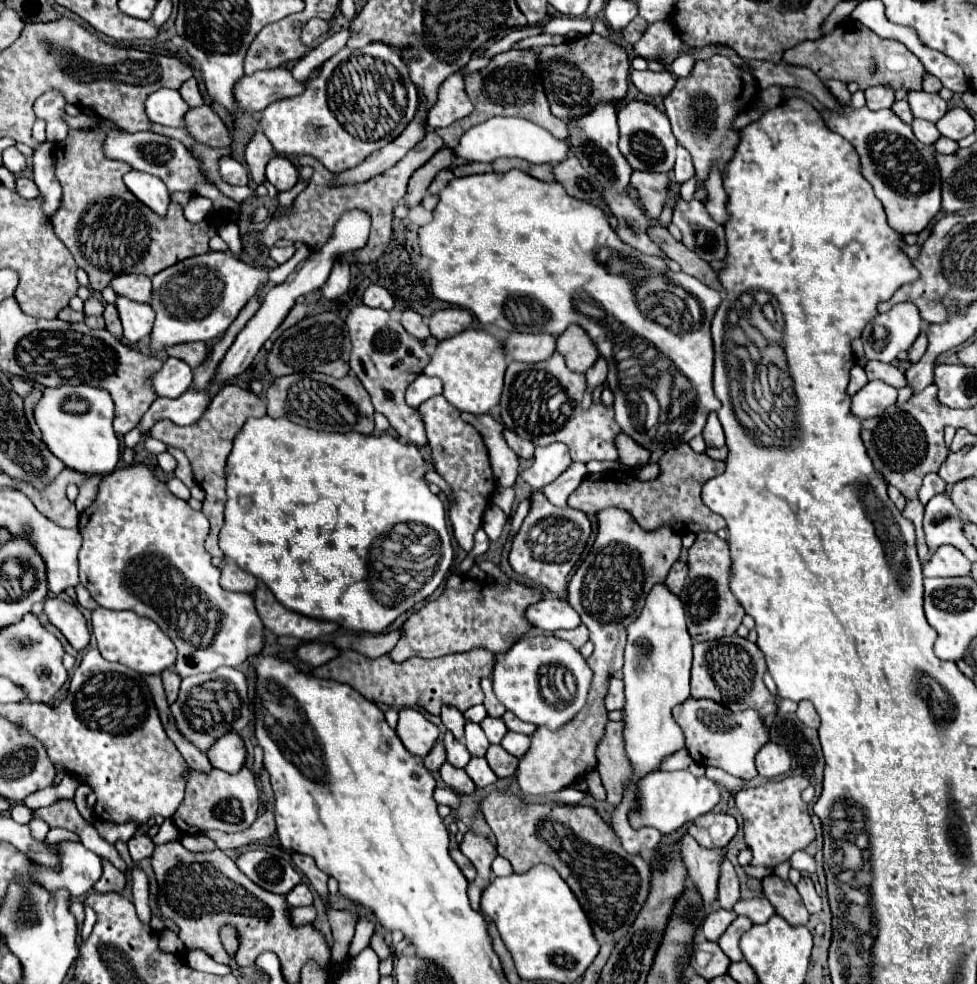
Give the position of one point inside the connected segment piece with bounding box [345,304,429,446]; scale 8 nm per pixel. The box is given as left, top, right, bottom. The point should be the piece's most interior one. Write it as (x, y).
(384, 358)

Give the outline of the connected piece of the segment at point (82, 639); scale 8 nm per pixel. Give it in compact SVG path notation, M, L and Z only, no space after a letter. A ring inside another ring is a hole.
M47 598L43 604L49 622L61 630L75 650L83 650L89 644L89 630L81 610L63 598Z

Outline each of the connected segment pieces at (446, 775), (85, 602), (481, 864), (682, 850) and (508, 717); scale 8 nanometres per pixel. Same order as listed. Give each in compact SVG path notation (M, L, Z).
M445 762L439 772L441 772L443 782L445 782L451 790L455 790L455 792L459 792L459 794L471 794L471 792L475 790L475 784L473 784L473 780L467 776L465 770L453 768L449 762Z
M77 584L77 586L75 586L75 592L77 592L77 602L79 602L83 608L87 608L87 610L95 610L95 608L99 606L99 604L91 598L89 590L85 590L85 586Z
M467 832L463 836L463 842L459 844L459 850L467 858L471 858L473 866L477 868L477 878L473 880L473 884L469 884L469 900L471 900L471 906L475 910L479 910L481 894L491 882L491 862L495 860L497 850L485 836L477 836L473 832Z
M683 834L677 842L677 850L681 854L681 860L697 886L699 894L705 902L705 912L709 912L711 900L717 898L717 880L719 880L719 860L723 858L723 852L705 852L691 834Z
M505 712L501 718L503 718L507 730L511 730L511 732L521 732L521 734L531 736L531 734L535 732L535 728L537 728L537 726L533 726L533 724L527 724L527 722L519 720L519 718L517 718L515 714L511 714L511 712Z

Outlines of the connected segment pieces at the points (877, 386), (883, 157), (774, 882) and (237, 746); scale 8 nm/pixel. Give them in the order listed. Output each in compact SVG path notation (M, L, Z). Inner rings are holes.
M873 380L867 382L853 398L851 398L851 410L857 414L861 420L875 418L881 414L885 408L893 406L897 402L897 390L885 382Z
M849 108L845 114L837 114L837 112L821 112L821 114L833 132L841 134L855 146L857 154L861 156L863 176L873 184L875 196L883 202L889 226L901 234L921 232L931 222L931 218L941 210L941 178L939 178L937 162L935 162L935 148L921 144L915 138L911 126L901 122L891 110L873 112L867 108L861 108L861 110Z
M771 874L763 878L763 892L775 906L777 914L783 916L791 926L805 926L809 922L809 912L805 910L797 888L789 880L781 880L779 876Z
M229 732L209 748L207 756L217 770L237 774L237 770L241 770L241 766L245 766L247 748L237 732Z

